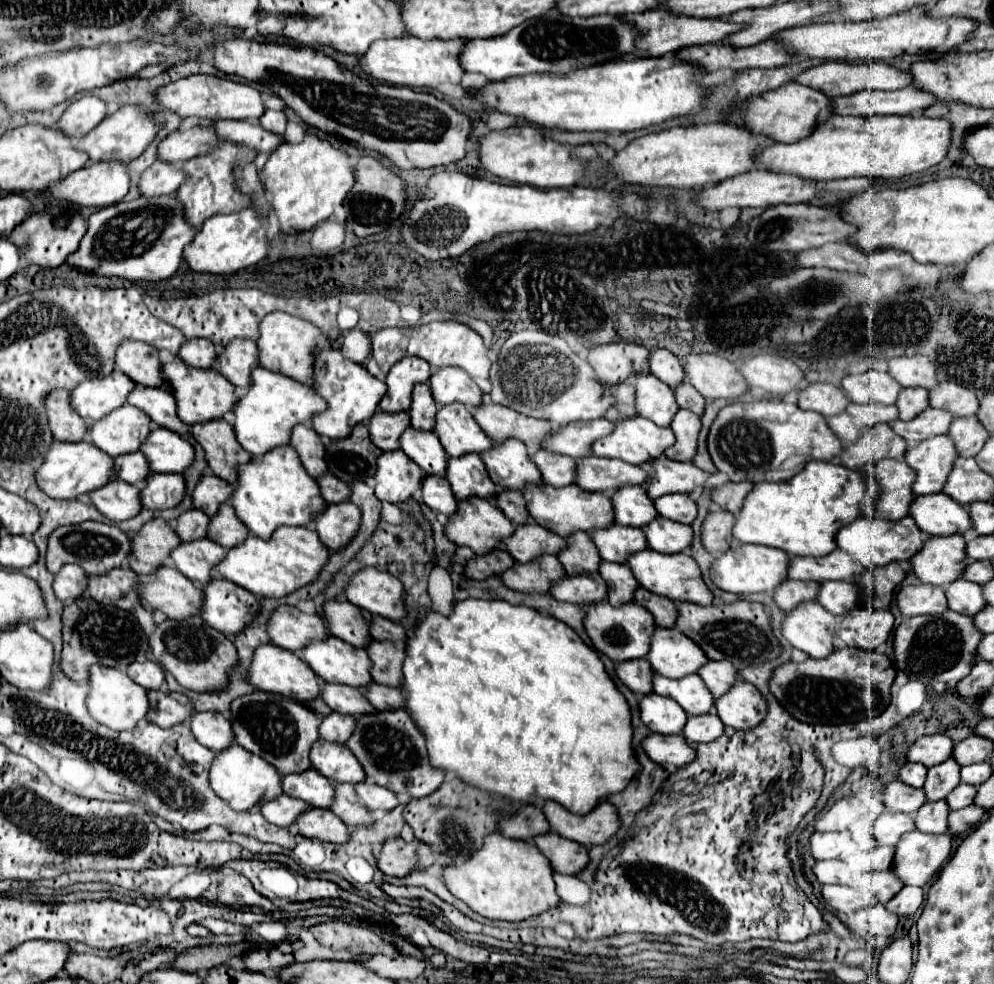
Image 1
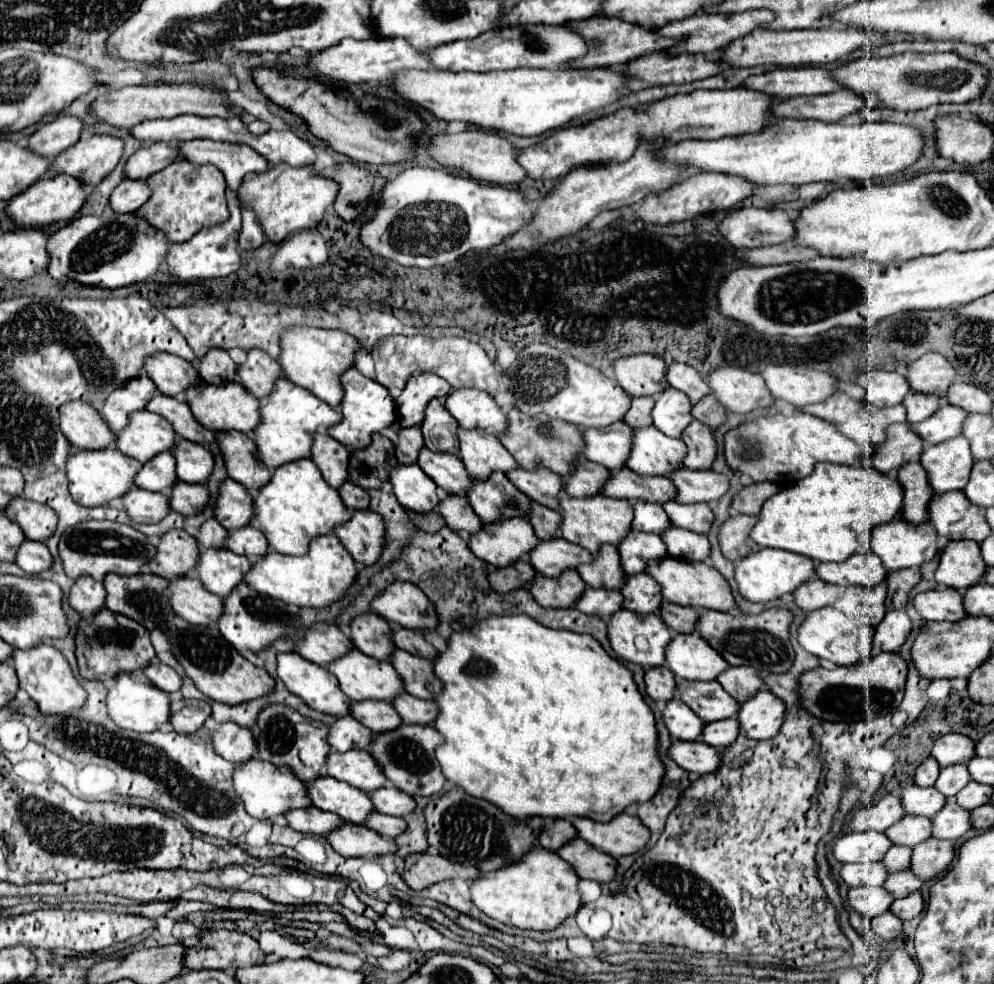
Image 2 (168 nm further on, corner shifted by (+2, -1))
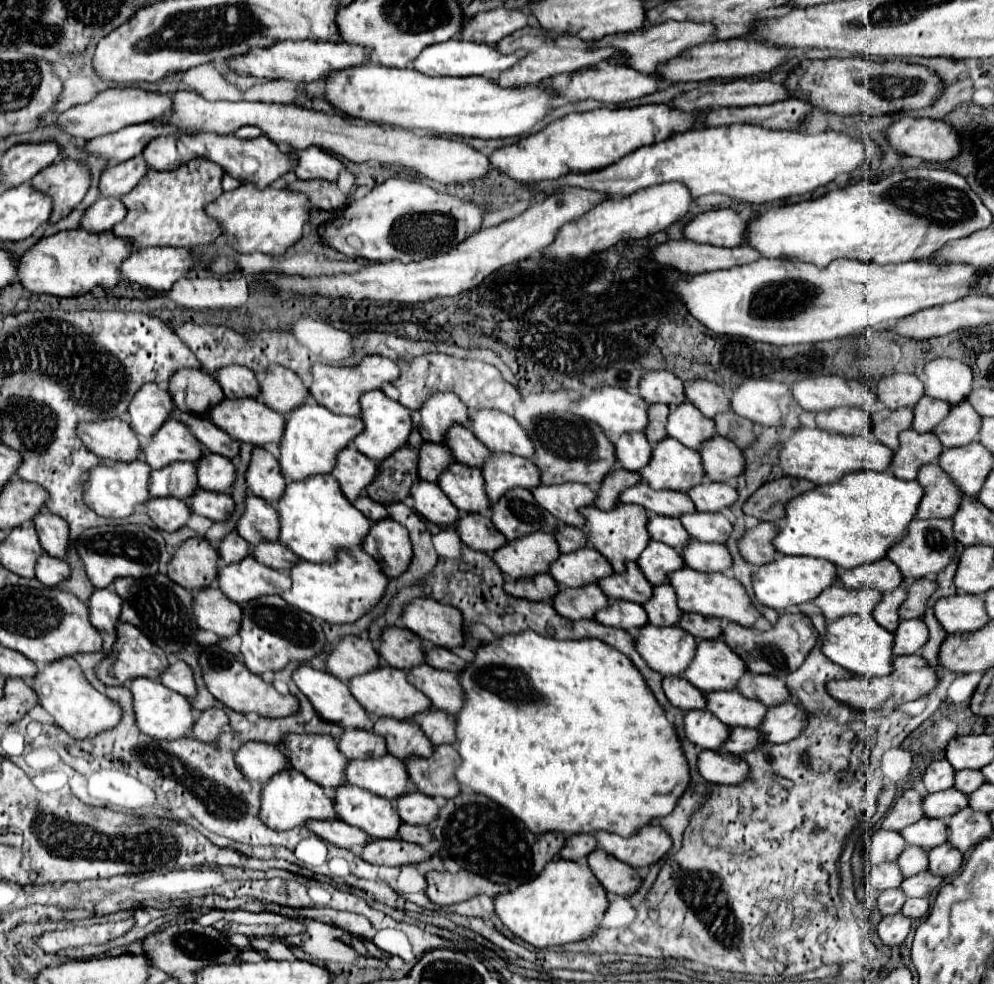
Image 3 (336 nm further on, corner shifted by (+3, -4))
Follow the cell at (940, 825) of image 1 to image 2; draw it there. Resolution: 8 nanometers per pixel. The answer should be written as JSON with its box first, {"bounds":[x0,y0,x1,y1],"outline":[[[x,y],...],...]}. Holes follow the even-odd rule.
{"bounds":[932,799,970,841],"outline":[[[948,799],[948,803],[932,817],[932,837],[956,841],[970,829],[970,811],[958,807],[958,803]]]}

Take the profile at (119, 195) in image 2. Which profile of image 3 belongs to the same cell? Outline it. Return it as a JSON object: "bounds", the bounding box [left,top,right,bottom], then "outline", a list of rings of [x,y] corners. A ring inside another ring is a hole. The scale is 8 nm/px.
{"bounds":[79,196,125,234],"outline":[[[101,196],[95,204],[91,204],[85,210],[79,226],[83,230],[99,234],[99,232],[109,232],[123,218],[125,218],[125,206],[121,204],[121,200]]]}

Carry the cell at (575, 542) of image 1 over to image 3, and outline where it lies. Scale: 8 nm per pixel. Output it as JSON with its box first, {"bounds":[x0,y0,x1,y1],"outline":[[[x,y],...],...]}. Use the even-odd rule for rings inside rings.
{"bounds":[599,562,653,604],"outline":[[[627,562],[625,574],[613,574],[601,580],[599,586],[611,600],[629,600],[643,604],[653,596],[653,584],[645,580],[641,568],[635,562]]]}

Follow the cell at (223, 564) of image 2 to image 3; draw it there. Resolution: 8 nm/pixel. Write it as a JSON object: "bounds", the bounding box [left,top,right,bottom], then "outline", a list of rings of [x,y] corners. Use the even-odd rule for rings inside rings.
{"bounds":[217,558,291,602],"outline":[[[245,558],[243,562],[219,568],[217,586],[235,602],[249,602],[261,596],[281,596],[291,588],[291,578],[287,572],[279,572],[259,564],[255,558]]]}

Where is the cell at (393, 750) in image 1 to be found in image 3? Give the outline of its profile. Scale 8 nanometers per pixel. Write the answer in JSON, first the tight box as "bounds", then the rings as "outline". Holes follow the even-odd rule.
{"bounds":[405,744,461,798],"outline":[[[451,744],[437,746],[431,758],[409,758],[405,766],[415,788],[427,796],[453,798],[461,792],[455,780],[459,754]]]}

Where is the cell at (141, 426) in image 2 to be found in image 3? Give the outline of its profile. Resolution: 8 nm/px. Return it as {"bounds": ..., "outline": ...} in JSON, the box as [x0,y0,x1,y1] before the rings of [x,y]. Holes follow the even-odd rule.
{"bounds":[143,418,203,470],"outline":[[[177,418],[167,420],[143,446],[143,460],[153,470],[169,466],[169,462],[181,460],[197,462],[201,460],[201,456],[203,456],[201,442],[193,436],[189,426]]]}

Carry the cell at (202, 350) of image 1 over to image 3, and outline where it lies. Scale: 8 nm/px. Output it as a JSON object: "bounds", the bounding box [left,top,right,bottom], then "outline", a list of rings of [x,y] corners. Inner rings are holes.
{"bounds":[217,366,261,398],"outline":[[[245,366],[221,368],[217,372],[217,382],[227,398],[257,398],[261,394],[255,372]]]}

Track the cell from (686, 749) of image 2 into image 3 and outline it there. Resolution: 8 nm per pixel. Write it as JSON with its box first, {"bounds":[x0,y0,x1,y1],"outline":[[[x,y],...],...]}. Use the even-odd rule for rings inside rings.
{"bounds":[697,750,749,784],"outline":[[[703,750],[697,766],[701,776],[713,784],[741,784],[749,776],[749,764],[741,756],[723,750]]]}

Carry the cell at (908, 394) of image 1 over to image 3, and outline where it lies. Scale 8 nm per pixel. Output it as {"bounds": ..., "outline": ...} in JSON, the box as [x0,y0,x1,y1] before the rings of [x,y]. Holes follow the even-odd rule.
{"bounds":[913,396,951,432],"outline":[[[923,396],[921,402],[917,402],[917,406],[913,408],[915,420],[913,420],[913,430],[917,432],[933,432],[935,426],[947,418],[951,406],[947,402]]]}

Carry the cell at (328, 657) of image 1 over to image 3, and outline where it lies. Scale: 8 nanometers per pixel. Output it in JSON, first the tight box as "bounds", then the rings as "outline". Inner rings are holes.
{"bounds":[349,666,431,722],"outline":[[[381,666],[379,670],[353,678],[349,682],[349,688],[351,688],[351,694],[359,700],[359,704],[375,718],[393,718],[393,720],[409,722],[417,714],[431,710],[431,700],[425,698],[425,694],[415,690],[415,686],[407,680],[405,670],[397,670],[391,666]]]}

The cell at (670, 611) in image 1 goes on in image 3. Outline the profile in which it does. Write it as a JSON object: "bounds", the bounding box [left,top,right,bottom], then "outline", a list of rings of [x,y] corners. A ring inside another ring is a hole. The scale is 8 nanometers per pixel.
{"bounds":[679,614,723,640],"outline":[[[683,614],[679,626],[689,634],[693,634],[695,638],[703,638],[703,640],[715,640],[723,636],[719,618],[709,618],[701,614]]]}

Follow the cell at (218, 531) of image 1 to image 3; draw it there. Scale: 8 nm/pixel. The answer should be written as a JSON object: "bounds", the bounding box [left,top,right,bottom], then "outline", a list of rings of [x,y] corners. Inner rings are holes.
{"bounds":[253,542,299,570],"outline":[[[261,542],[259,546],[253,546],[253,558],[273,570],[289,570],[299,562],[299,556],[281,542]]]}

